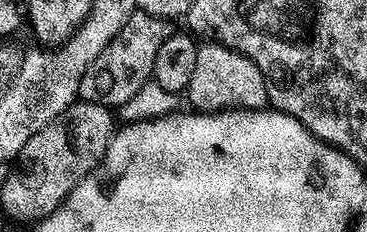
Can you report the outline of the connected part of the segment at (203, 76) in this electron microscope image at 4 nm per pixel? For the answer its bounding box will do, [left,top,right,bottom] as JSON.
[187,43,270,113]

